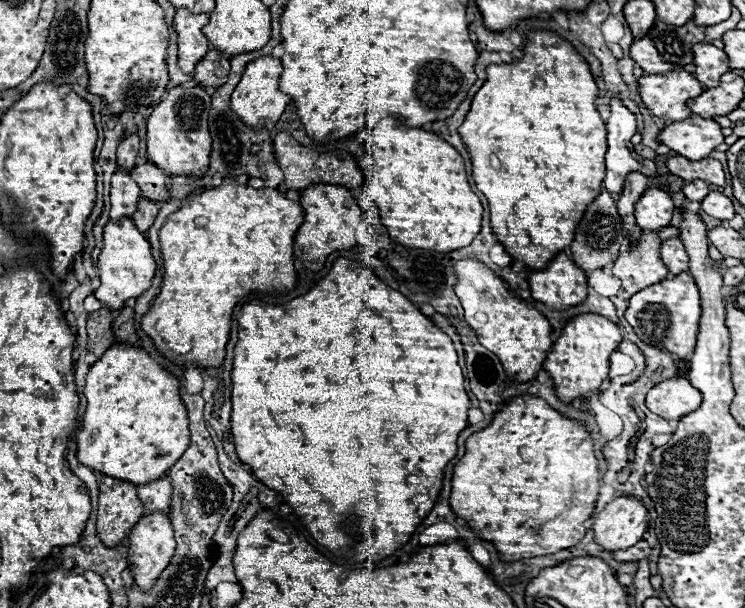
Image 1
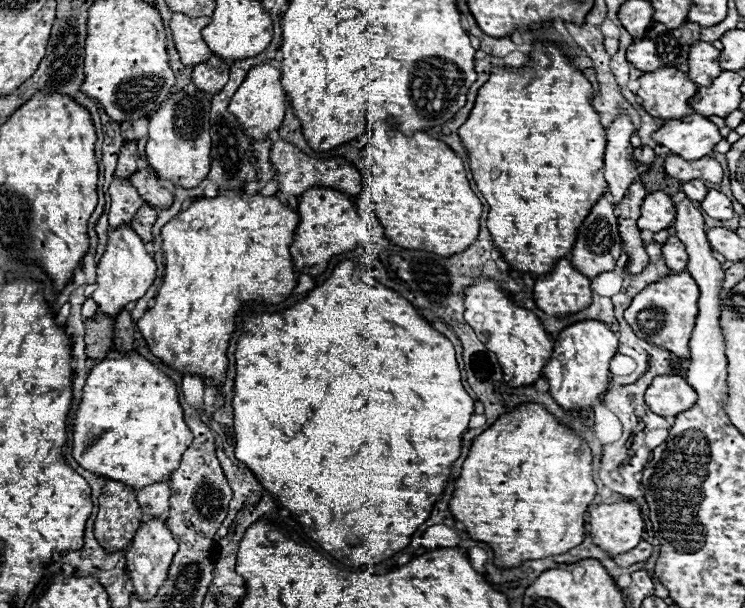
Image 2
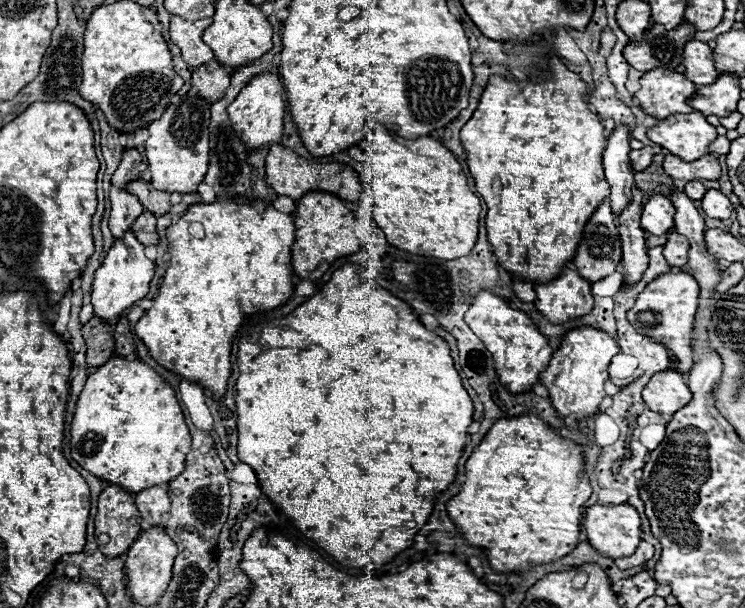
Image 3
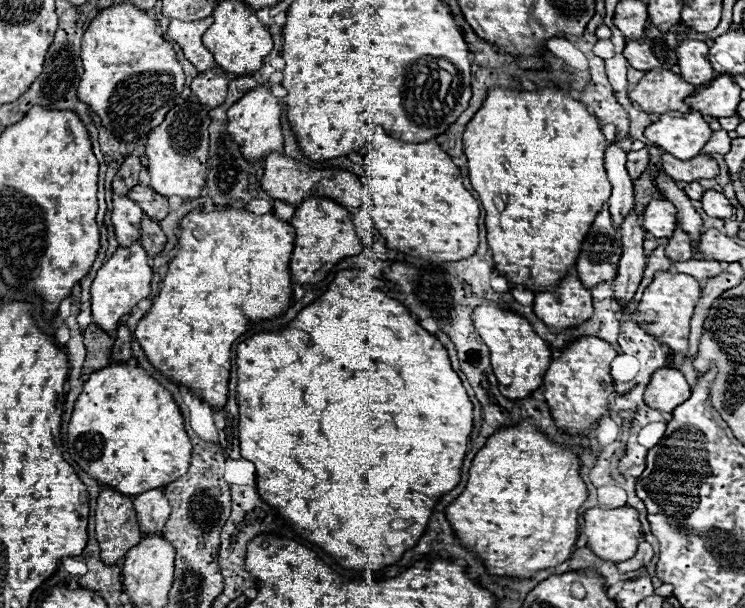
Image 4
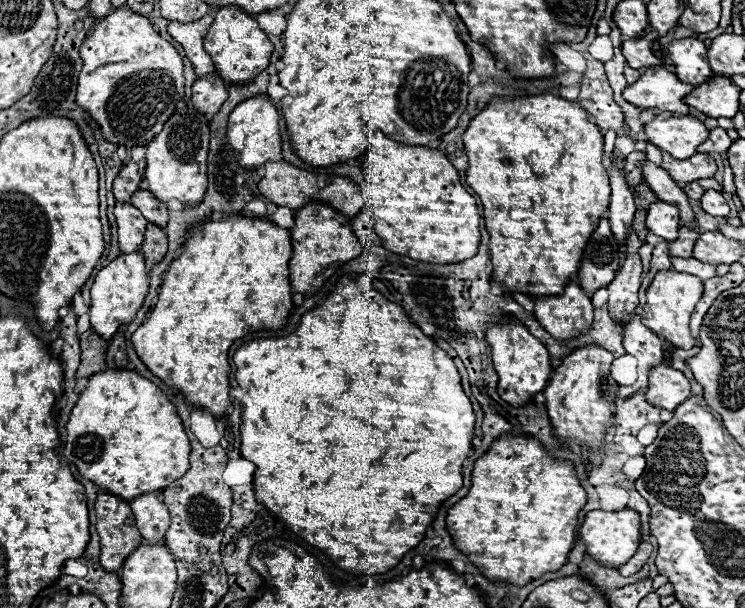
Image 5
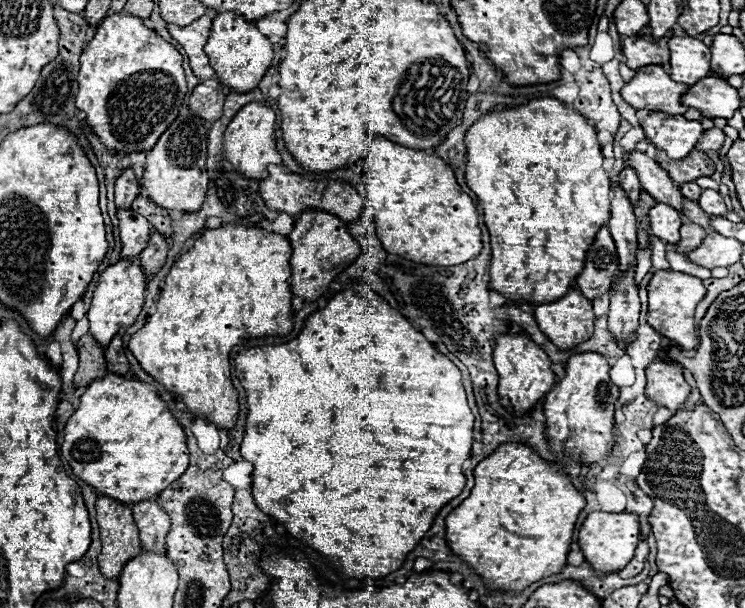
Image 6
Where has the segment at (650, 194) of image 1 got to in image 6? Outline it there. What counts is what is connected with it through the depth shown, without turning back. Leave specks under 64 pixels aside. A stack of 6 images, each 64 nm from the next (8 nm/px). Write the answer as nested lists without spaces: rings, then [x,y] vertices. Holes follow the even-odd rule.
[[[658,202],[650,208],[650,228],[652,228],[652,234],[658,236],[660,240],[668,244],[676,244],[680,240],[680,234],[678,234],[680,226],[682,226],[680,212],[674,210],[672,206]]]

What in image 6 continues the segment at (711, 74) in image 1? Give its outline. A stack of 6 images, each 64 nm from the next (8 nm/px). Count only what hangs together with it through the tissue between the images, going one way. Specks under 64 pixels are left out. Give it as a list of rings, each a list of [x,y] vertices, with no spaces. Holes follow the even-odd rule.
[[[688,34],[672,36],[670,42],[670,66],[672,80],[682,84],[696,84],[710,72],[710,48]]]

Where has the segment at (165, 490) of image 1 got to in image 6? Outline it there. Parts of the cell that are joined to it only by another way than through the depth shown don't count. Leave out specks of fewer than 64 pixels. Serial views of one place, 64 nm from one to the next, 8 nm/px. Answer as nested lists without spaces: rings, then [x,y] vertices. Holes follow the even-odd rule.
[[[152,500],[134,504],[132,512],[140,528],[142,548],[156,554],[166,554],[166,534],[170,530],[170,516],[158,506],[158,502]]]

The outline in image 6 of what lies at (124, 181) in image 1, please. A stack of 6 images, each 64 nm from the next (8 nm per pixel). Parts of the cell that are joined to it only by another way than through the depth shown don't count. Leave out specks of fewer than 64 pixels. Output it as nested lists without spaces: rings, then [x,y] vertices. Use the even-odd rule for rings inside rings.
[[[118,210],[118,220],[120,220],[120,240],[122,240],[122,260],[138,260],[140,252],[146,248],[152,226],[136,214],[134,210]]]

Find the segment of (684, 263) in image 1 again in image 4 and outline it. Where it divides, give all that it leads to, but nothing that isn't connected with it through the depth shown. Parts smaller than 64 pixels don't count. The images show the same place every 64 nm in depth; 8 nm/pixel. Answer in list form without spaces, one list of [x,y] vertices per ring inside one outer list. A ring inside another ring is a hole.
[[[676,230],[674,236],[668,240],[666,244],[666,256],[672,262],[680,262],[680,260],[690,260],[692,258],[692,238],[690,234],[686,234],[684,230]]]

